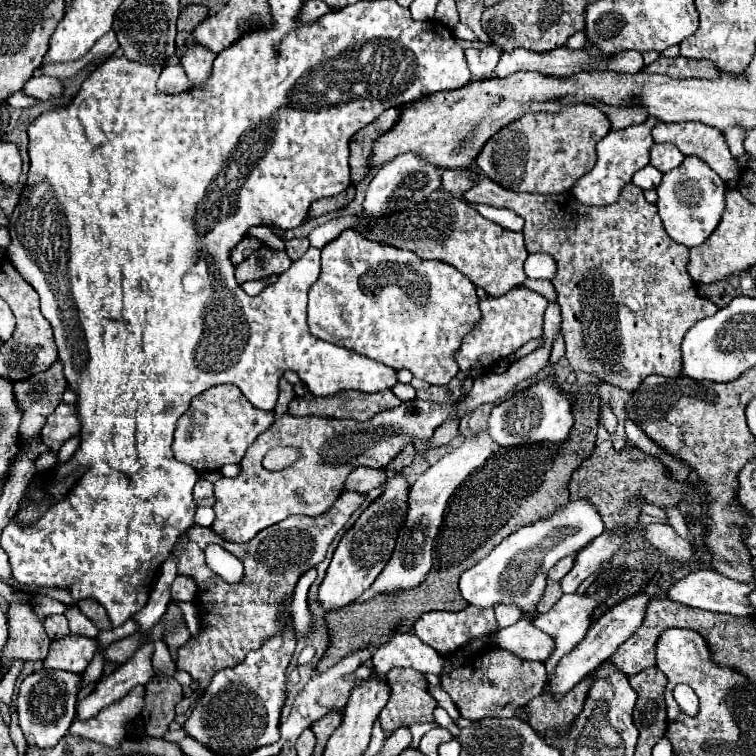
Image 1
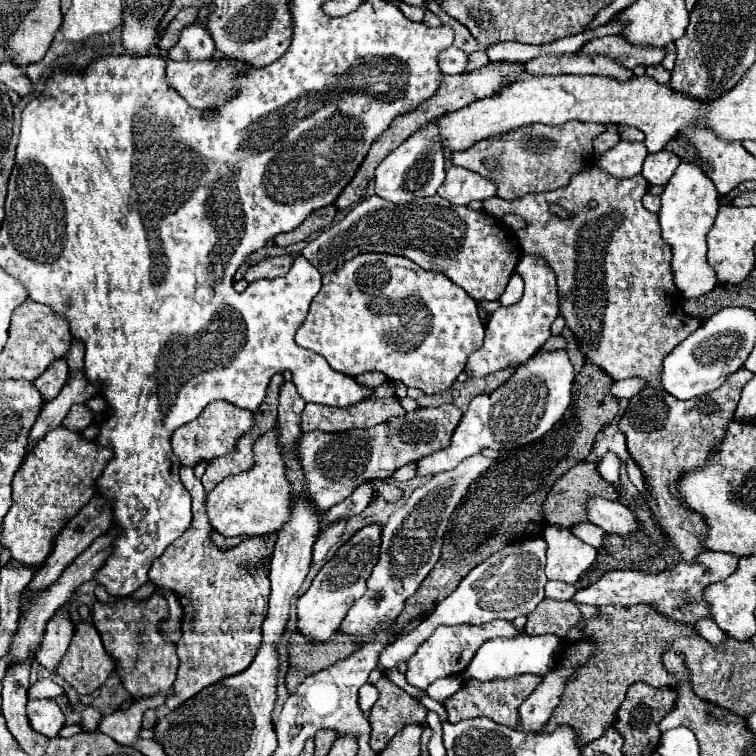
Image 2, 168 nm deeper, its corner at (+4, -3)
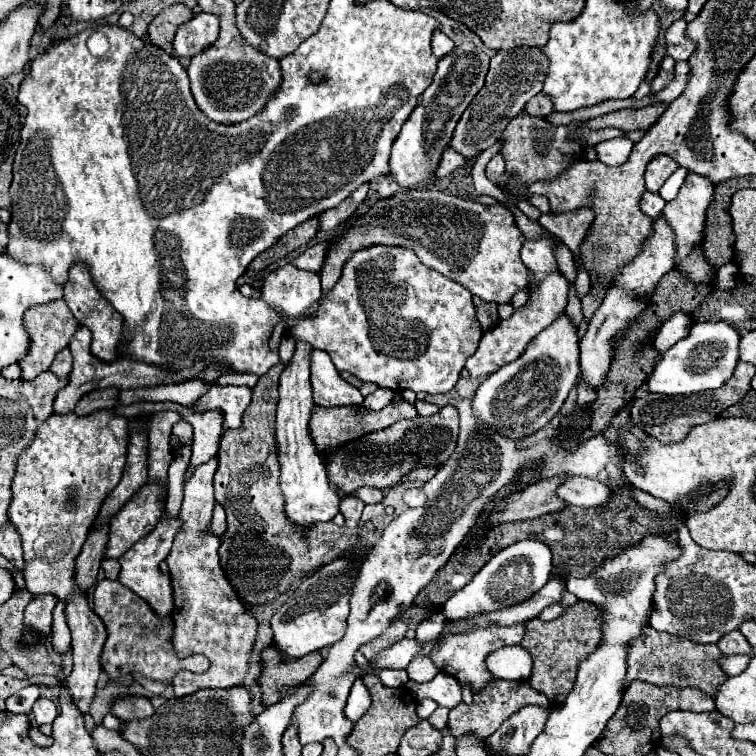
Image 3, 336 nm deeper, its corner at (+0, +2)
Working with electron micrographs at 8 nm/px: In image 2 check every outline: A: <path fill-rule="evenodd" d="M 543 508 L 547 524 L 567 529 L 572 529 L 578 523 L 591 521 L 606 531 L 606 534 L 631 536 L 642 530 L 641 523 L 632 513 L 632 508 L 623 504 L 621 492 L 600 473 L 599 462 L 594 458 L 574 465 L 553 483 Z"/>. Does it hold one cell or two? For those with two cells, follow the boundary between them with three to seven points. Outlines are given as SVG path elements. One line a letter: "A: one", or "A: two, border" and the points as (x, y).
A: two, border (621, 500), (609, 500), (599, 496), (592, 498), (586, 505), (587, 518), (589, 520)

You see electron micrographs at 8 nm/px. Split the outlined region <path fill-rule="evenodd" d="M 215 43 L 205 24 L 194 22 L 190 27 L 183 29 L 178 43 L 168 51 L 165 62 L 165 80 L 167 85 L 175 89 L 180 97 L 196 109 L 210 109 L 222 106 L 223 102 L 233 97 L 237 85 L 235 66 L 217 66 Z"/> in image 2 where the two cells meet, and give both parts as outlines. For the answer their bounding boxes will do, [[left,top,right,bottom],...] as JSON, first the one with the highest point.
[[166,22,216,61],[165,59,237,110]]

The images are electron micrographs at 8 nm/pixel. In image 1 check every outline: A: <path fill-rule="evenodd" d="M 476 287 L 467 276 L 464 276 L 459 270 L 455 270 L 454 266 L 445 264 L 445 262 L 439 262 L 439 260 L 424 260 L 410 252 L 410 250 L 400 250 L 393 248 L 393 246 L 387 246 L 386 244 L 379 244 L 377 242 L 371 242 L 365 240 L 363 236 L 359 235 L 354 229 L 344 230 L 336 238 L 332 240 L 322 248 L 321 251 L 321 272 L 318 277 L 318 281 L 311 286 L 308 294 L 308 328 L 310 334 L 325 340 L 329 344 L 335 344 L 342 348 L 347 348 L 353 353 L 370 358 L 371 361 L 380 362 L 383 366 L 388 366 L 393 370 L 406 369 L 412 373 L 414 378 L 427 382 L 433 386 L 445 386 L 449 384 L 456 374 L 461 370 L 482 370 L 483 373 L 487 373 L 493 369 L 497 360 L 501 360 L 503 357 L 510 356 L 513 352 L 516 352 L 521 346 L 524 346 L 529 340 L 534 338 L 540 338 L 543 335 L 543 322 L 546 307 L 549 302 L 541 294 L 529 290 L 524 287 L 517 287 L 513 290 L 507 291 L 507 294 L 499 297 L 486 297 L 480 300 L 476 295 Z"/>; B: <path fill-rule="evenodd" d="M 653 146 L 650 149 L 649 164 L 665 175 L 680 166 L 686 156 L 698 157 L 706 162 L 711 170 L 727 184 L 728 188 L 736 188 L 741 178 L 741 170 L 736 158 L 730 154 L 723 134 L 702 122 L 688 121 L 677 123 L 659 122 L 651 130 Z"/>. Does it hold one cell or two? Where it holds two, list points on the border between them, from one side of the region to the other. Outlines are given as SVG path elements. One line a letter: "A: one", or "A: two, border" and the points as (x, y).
A: two, border (480, 300), (478, 303), (480, 320), (462, 339), (460, 346), (454, 354), (460, 370)
B: two, border (653, 143), (672, 144), (684, 156)

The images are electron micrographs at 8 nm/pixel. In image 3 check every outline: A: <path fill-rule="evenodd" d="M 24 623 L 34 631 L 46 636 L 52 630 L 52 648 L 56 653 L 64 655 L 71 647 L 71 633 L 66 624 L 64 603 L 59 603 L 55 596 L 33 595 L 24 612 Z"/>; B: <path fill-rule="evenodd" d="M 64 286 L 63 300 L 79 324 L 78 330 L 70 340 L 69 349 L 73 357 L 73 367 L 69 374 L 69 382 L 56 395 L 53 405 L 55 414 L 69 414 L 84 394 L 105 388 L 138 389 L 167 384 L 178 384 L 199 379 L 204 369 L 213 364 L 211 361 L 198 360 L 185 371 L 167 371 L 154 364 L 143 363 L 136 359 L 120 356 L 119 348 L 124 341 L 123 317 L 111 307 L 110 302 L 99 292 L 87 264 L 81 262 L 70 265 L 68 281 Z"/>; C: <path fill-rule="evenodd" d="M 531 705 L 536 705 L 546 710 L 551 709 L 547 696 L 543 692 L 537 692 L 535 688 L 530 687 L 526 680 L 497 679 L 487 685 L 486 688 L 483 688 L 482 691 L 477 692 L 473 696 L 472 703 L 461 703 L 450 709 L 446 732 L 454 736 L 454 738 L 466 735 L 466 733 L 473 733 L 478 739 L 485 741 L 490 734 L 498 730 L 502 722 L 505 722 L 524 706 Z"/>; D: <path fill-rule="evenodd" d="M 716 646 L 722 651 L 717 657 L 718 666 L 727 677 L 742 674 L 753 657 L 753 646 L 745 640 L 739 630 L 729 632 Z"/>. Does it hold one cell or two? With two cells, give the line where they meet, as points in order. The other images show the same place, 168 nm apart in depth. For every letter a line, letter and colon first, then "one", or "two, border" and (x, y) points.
A: two, border (58, 603), (52, 610), (51, 629)
B: two, border (79, 326), (83, 325), (91, 334), (89, 351), (95, 357), (111, 362), (119, 355)
C: one
D: two, border (722, 653), (730, 651), (733, 654), (752, 654)

